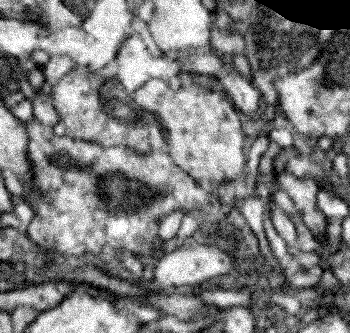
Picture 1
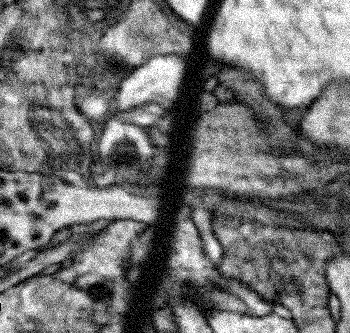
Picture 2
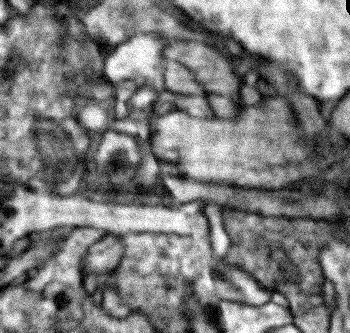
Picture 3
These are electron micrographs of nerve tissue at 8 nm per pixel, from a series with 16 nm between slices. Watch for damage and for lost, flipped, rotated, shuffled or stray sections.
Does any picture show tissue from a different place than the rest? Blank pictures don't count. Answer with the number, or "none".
1

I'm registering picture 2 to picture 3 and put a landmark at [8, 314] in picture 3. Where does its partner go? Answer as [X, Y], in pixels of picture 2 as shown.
[30, 302]

